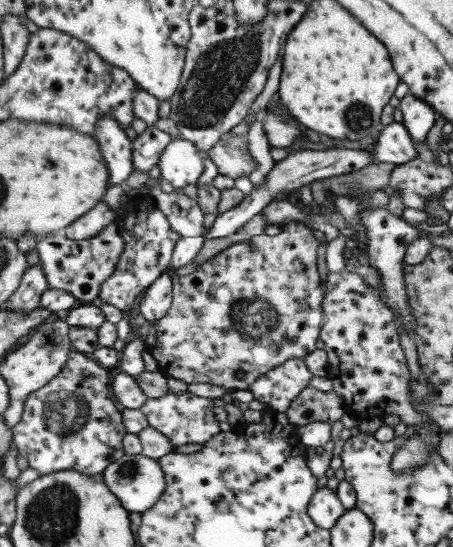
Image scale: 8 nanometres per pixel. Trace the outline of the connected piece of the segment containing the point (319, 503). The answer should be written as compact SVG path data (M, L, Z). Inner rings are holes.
M324 486L318 489L309 507L310 517L324 529L332 529L346 512L337 490Z

